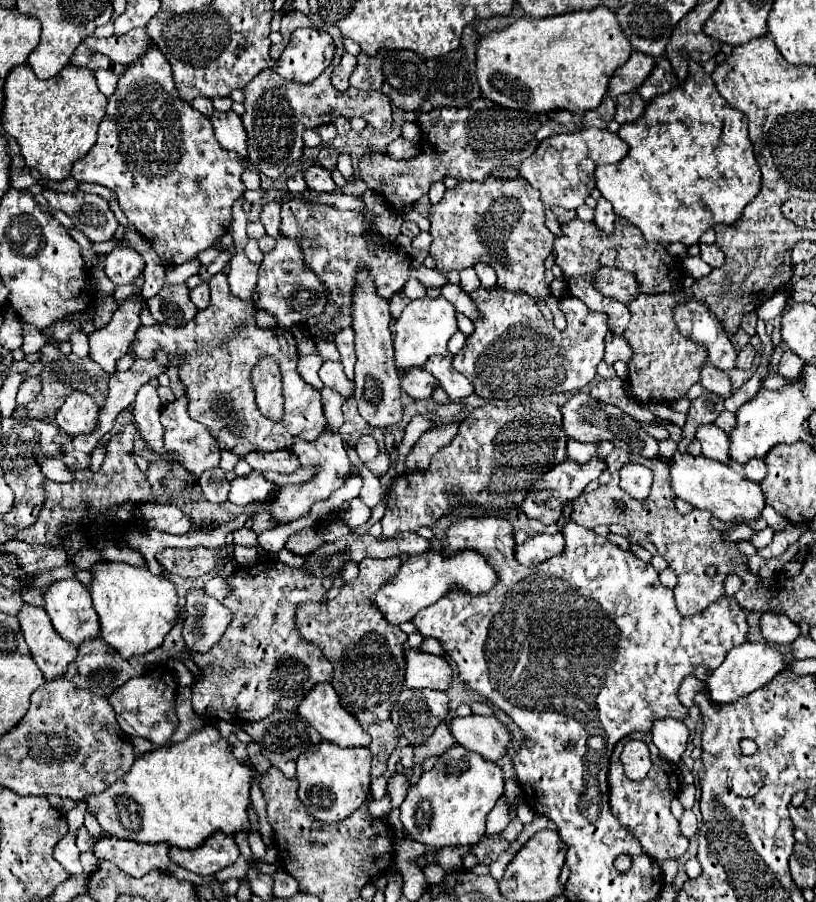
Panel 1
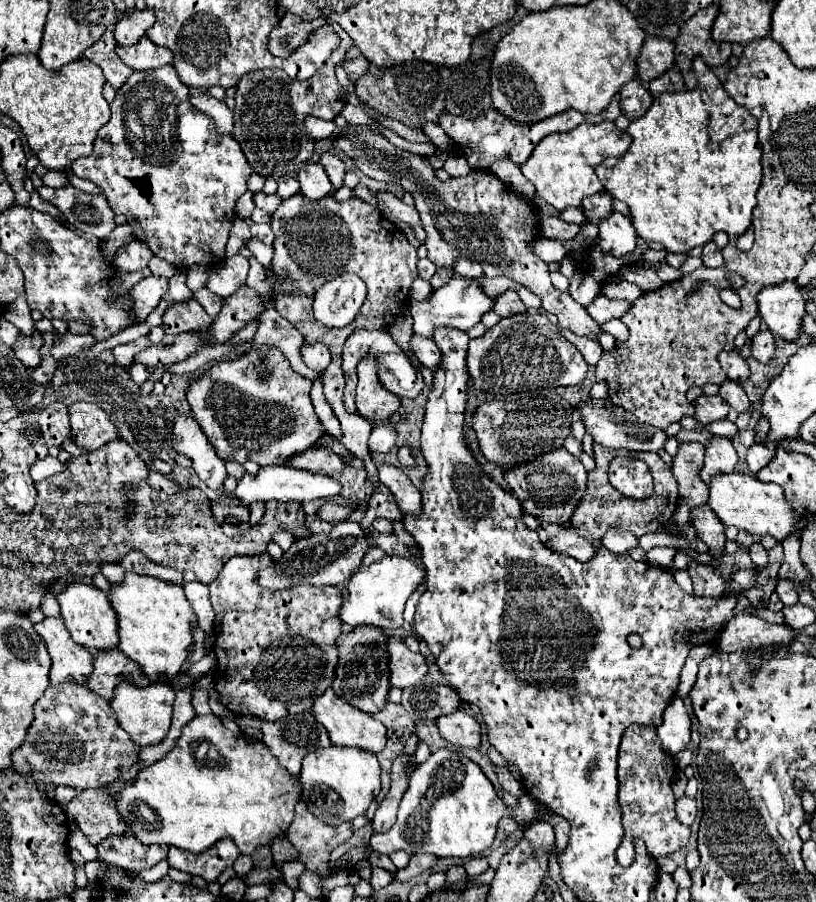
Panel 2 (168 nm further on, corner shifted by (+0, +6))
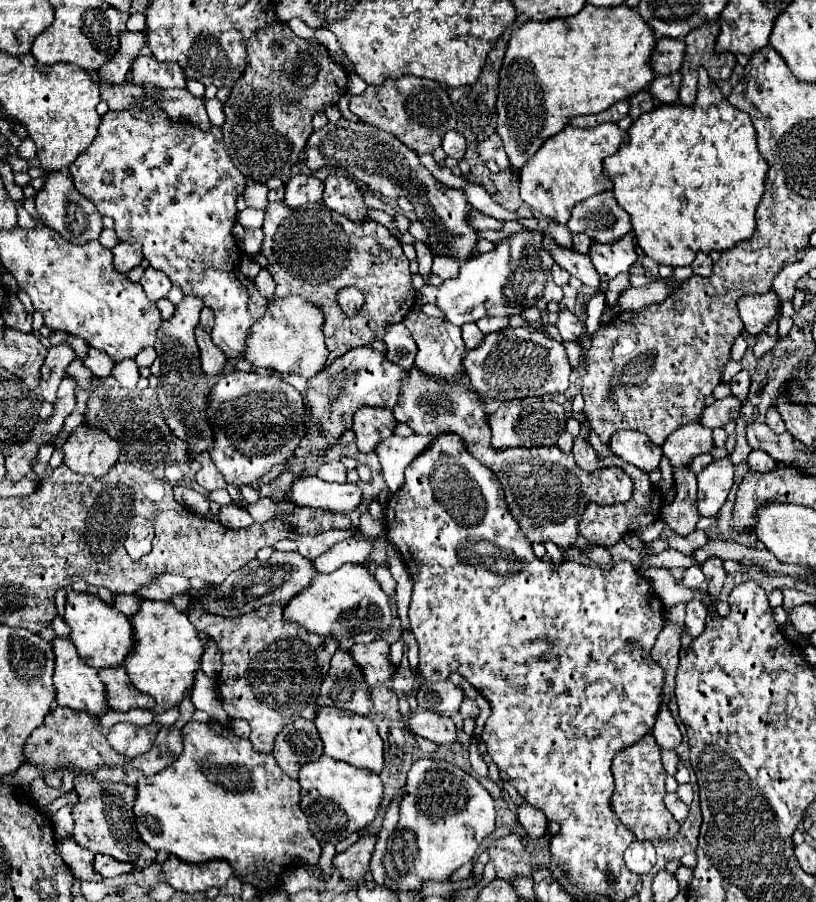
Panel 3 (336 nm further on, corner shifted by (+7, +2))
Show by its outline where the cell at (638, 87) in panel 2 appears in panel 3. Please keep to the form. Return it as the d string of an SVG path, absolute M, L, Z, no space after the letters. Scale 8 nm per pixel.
M642 89L642 91L636 93L636 95L632 95L632 97L630 97L630 117L632 117L632 121L636 121L642 113L652 111L654 105L656 105L656 103L654 103L652 95L650 95L646 89Z

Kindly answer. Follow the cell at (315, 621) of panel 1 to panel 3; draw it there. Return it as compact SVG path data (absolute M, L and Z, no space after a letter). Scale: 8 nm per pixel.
M338 649L332 657L330 671L324 677L318 705L340 707L356 715L370 715L372 699L364 683L362 669L354 663L348 649Z

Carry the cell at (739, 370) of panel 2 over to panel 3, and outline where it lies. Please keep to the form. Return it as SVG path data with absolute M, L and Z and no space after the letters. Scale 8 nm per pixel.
M740 371L740 373L736 373L734 379L730 381L732 395L738 397L740 401L746 399L746 395L748 395L748 387L750 387L750 375L748 375L748 371Z

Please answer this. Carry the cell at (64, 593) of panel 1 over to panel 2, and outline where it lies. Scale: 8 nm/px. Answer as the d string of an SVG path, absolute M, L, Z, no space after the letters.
M71 583L61 595L57 595L57 601L61 605L63 621L79 645L93 651L109 651L119 645L119 633L115 631L115 611L111 611L105 591L87 583Z

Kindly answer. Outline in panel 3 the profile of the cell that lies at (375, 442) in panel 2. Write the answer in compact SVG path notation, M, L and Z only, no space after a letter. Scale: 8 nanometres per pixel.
M390 435L376 445L374 453L380 459L382 475L390 491L398 491L400 485L404 485L404 469L416 459L416 455L420 455L420 451L424 451L424 447L428 447L430 441L432 437L426 435L410 435L410 437Z

